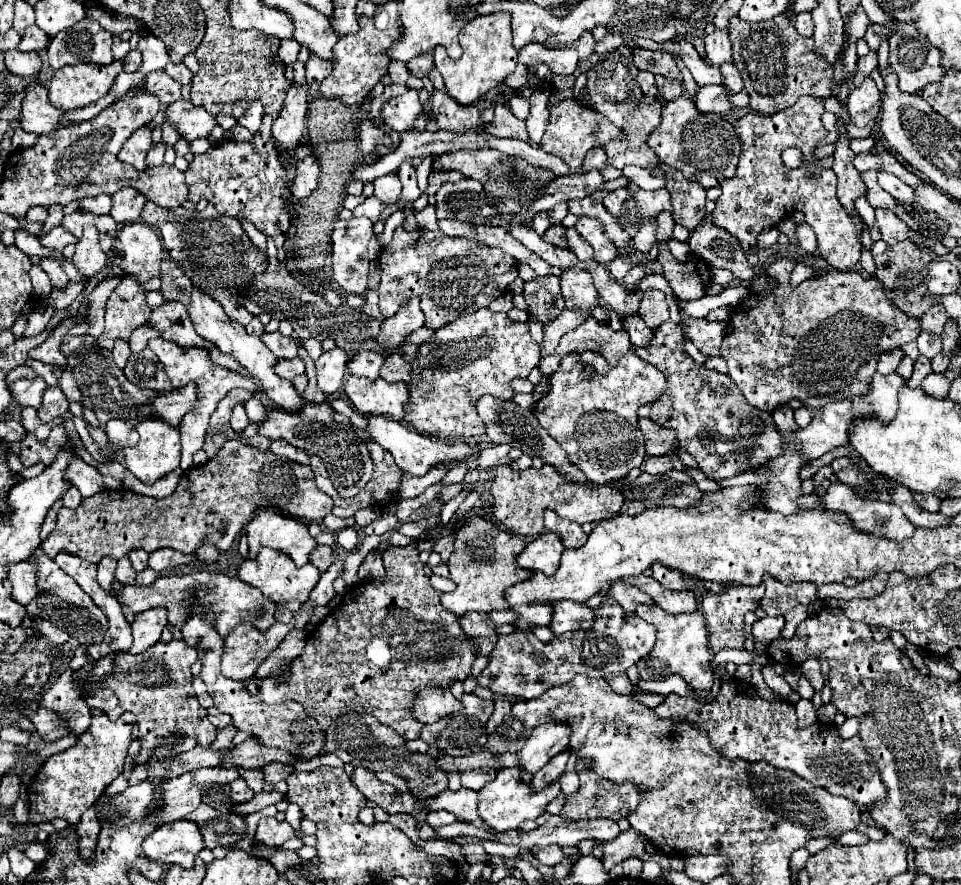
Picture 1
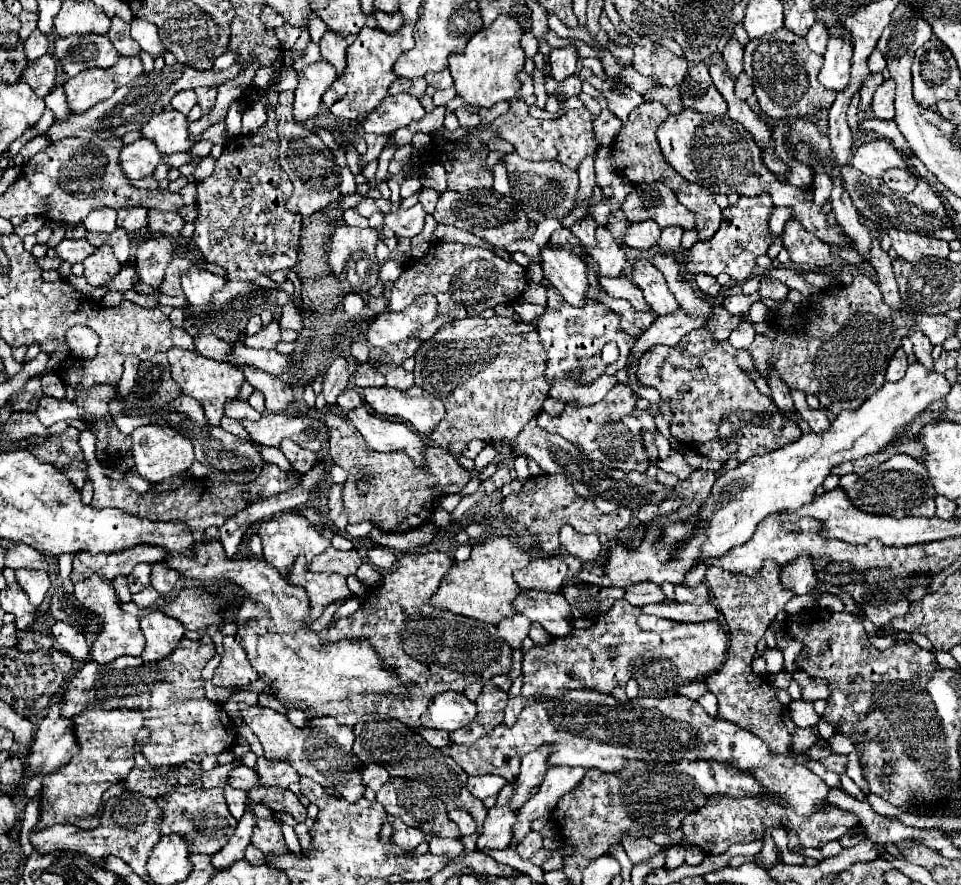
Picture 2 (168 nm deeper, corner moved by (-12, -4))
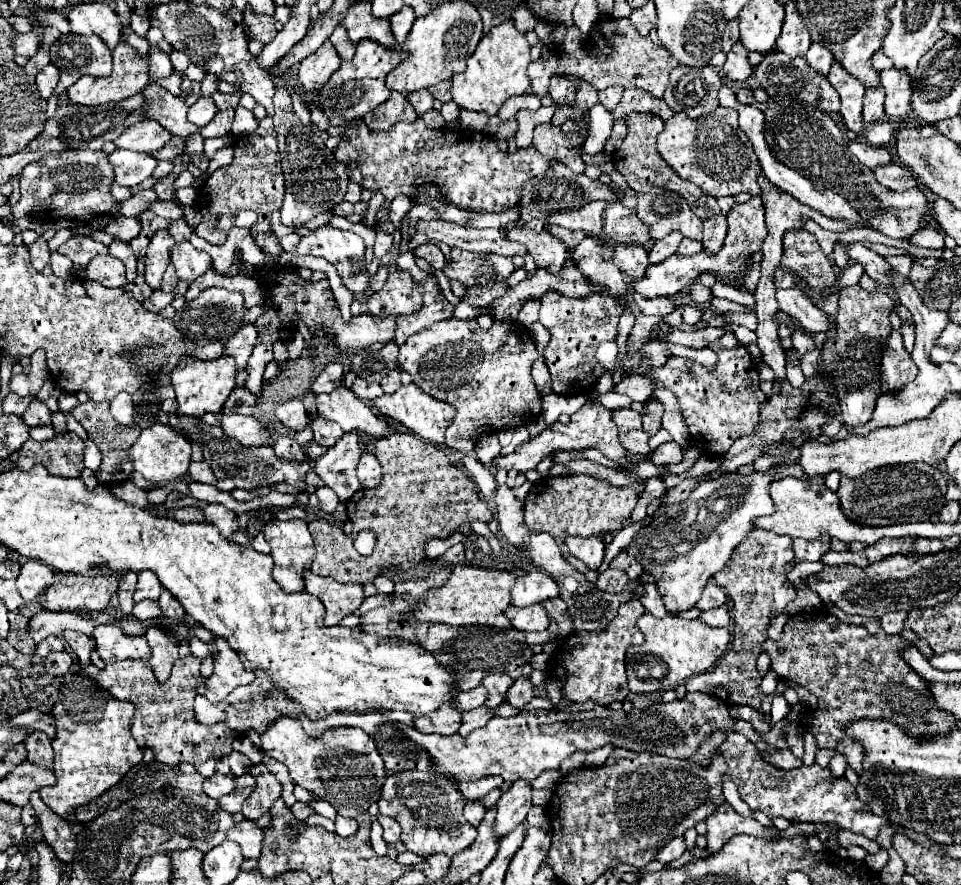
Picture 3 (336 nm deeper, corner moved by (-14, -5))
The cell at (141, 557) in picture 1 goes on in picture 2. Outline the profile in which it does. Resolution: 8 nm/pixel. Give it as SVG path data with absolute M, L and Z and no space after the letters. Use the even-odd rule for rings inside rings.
M156 562L152 564L152 574L150 574L150 582L152 586L160 592L160 594L170 594L174 588L176 588L176 582L178 582L178 572L168 568L164 562Z

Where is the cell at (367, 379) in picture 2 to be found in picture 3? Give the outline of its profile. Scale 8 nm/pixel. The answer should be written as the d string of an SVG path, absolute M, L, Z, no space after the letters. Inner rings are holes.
M356 379L350 389L356 393L356 397L368 399L368 401L372 401L372 399L376 399L376 397L380 397L384 393L378 383L370 383L366 379Z

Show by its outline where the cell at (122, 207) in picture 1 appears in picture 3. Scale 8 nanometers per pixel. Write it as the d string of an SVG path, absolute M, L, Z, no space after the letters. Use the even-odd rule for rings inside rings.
M118 217L118 219L112 219L104 227L104 231L114 239L130 243L140 233L140 221L136 217Z

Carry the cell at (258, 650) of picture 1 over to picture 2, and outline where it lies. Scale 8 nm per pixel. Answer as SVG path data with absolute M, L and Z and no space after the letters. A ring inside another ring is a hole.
M224 636L224 652L222 662L214 672L212 682L222 688L244 688L258 680L258 674L250 666L246 652L242 650L240 636Z

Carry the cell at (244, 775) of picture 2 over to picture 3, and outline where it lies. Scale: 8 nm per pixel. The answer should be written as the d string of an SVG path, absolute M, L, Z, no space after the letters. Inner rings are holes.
M212 775L212 777L204 779L204 793L212 799L218 799L218 797L222 797L234 789L234 779L236 779L234 775L228 775L228 777Z

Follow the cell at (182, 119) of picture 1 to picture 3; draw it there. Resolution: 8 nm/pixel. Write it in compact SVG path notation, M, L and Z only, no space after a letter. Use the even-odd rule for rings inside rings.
M138 121L132 127L128 127L116 141L116 147L130 149L130 151L144 151L152 153L156 149L162 149L172 135L158 125L158 121Z

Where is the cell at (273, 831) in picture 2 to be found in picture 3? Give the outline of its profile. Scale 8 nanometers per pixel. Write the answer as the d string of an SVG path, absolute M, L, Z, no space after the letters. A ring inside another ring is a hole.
M240 821L232 829L228 829L226 839L240 845L244 859L258 859L262 847L262 829L254 821Z

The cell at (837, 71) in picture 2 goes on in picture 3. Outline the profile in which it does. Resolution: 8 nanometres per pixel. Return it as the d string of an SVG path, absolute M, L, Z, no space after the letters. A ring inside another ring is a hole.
M832 65L828 81L832 83L832 87L838 91L840 99L842 99L842 107L840 113L844 117L844 123L850 131L854 131L858 137L862 137L862 133L866 131L866 125L862 121L862 97L864 97L864 85L860 85L860 81L856 81L854 77L848 77L848 73L844 73L842 65Z

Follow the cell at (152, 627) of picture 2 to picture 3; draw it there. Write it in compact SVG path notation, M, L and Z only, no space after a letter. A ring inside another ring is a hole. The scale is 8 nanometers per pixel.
M150 627L146 631L146 639L152 649L152 657L148 663L154 671L156 681L164 683L168 681L170 669L178 659L178 645L176 641L172 641L172 637L168 637L168 633L164 633L164 629L156 629L156 627Z

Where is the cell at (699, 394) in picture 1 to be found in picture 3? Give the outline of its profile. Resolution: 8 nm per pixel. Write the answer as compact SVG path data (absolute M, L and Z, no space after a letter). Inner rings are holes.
M726 333L718 343L710 343L708 347L718 355L716 371L708 371L704 365L690 359L670 357L664 367L652 369L652 373L646 373L644 377L652 379L656 389L670 389L678 397L682 415L690 429L690 443L698 451L704 455L724 455L736 437L754 433L758 425L758 411L766 401L766 395L758 387L758 369L748 349L738 343L732 333Z

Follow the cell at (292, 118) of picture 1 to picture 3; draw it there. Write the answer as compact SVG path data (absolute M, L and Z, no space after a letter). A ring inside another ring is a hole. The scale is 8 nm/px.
M326 41L316 53L308 55L304 61L300 61L298 67L298 81L302 83L302 89L306 93L318 93L322 85L328 81L328 77L340 67L340 57L330 41Z

